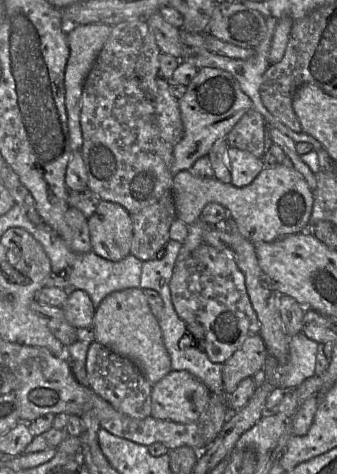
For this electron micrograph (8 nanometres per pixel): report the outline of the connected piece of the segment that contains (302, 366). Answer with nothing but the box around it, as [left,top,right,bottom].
[280,332,318,388]

